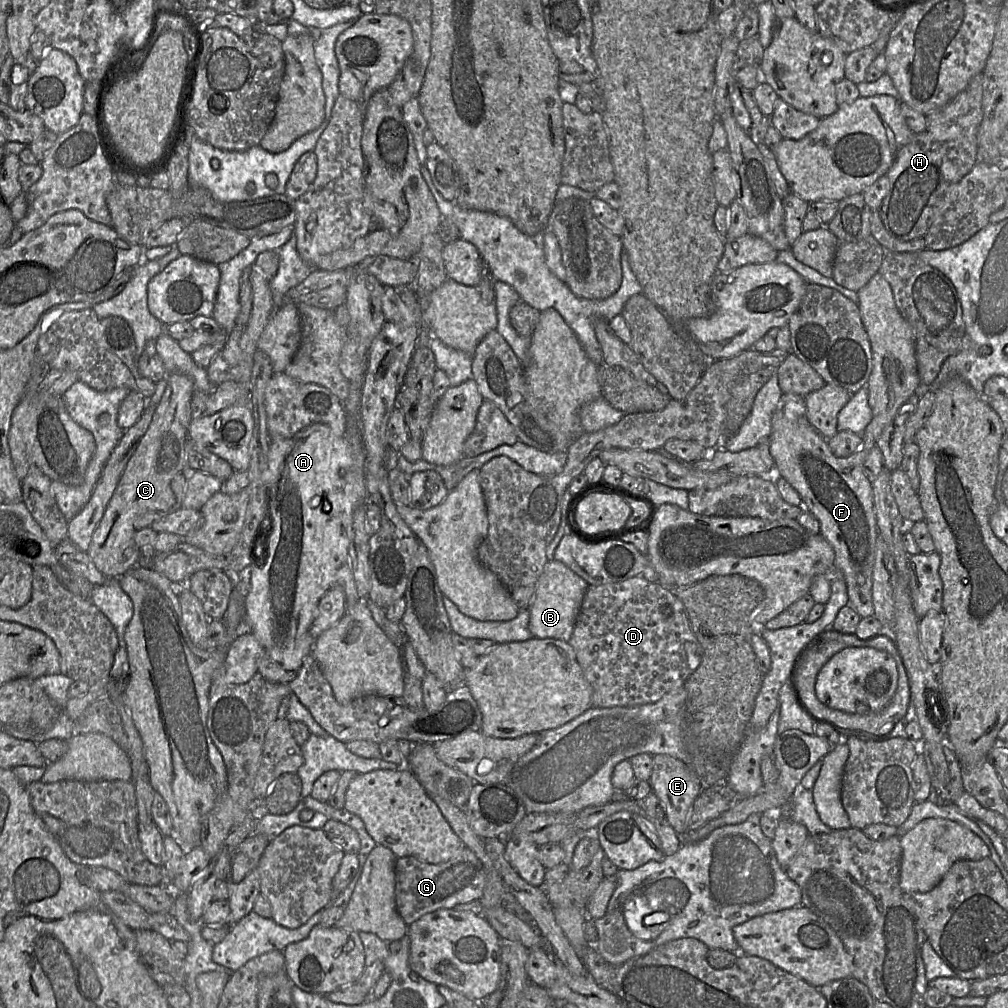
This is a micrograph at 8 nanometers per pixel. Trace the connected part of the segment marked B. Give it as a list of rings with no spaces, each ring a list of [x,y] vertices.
[[[547,561],[540,575],[534,598],[528,607],[530,619],[528,628],[535,638],[553,638],[568,642],[580,611],[584,594],[589,584],[564,563]]]

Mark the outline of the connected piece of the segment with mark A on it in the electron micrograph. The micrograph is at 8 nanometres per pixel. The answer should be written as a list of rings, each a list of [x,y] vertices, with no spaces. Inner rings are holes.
[[[323,423],[311,424],[290,438],[272,439],[267,457],[267,493],[268,493],[268,516],[273,524],[272,532],[263,548],[263,556],[257,562],[252,562],[250,590],[245,601],[244,628],[252,633],[262,647],[262,655],[258,661],[258,672],[268,681],[288,684],[298,674],[304,658],[312,653],[316,638],[310,634],[310,627],[317,615],[318,603],[321,597],[335,585],[346,586],[350,602],[364,601],[356,590],[355,581],[349,567],[348,548],[351,540],[353,513],[361,504],[369,503],[370,495],[366,486],[365,465],[354,460],[352,449],[346,437],[335,435],[332,429]]]

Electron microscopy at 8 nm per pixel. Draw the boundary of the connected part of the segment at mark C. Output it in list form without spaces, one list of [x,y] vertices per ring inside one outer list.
[[[170,374],[152,421],[130,458],[105,513],[95,529],[86,553],[106,577],[118,578],[137,565],[142,549],[134,540],[135,521],[145,513],[167,511],[175,502],[171,480],[187,468],[185,443],[193,414],[191,400],[195,387],[190,377]]]

